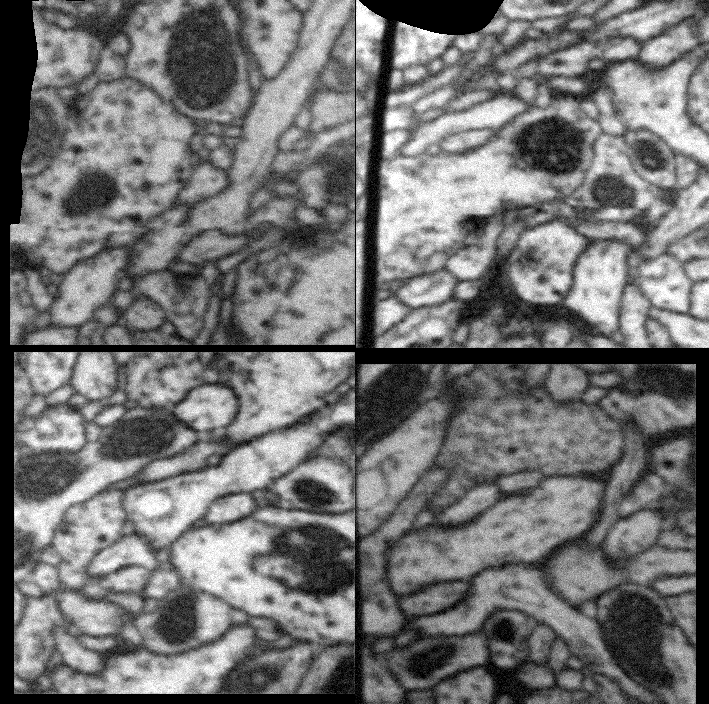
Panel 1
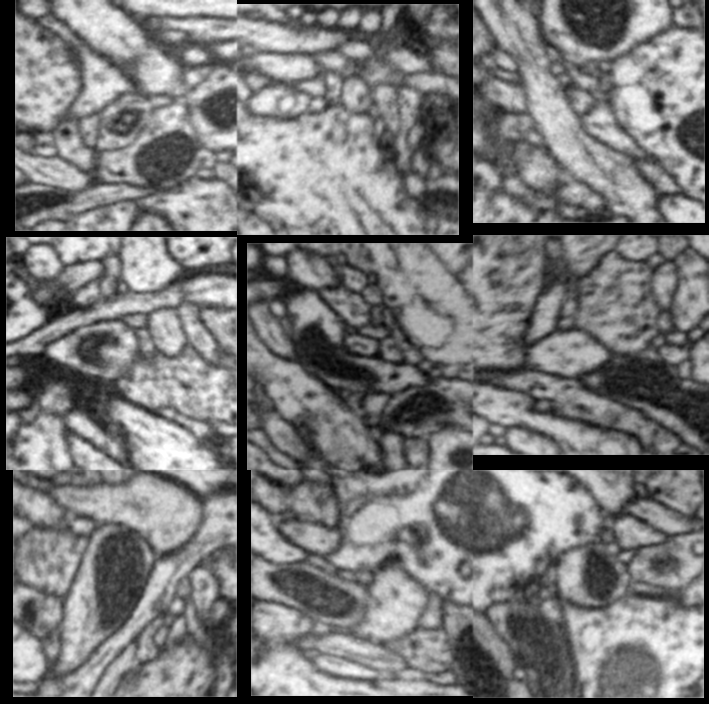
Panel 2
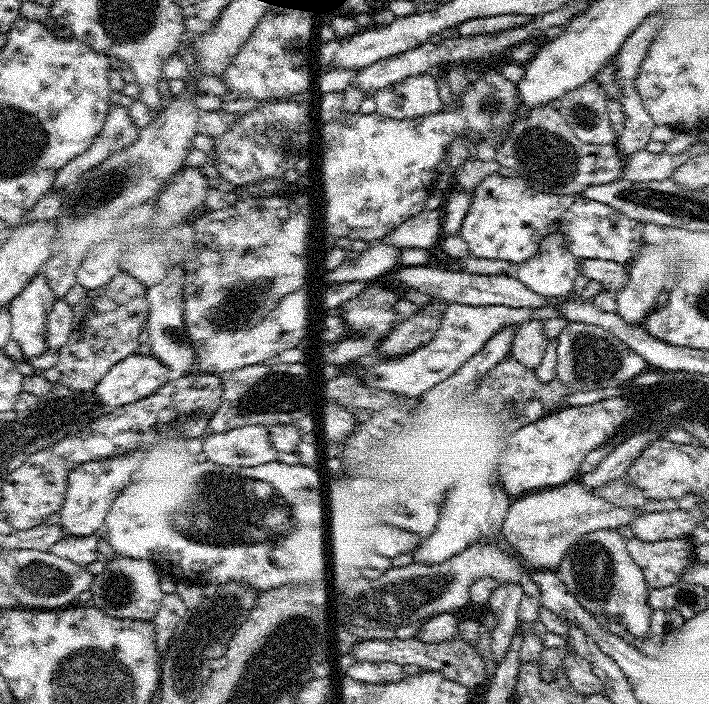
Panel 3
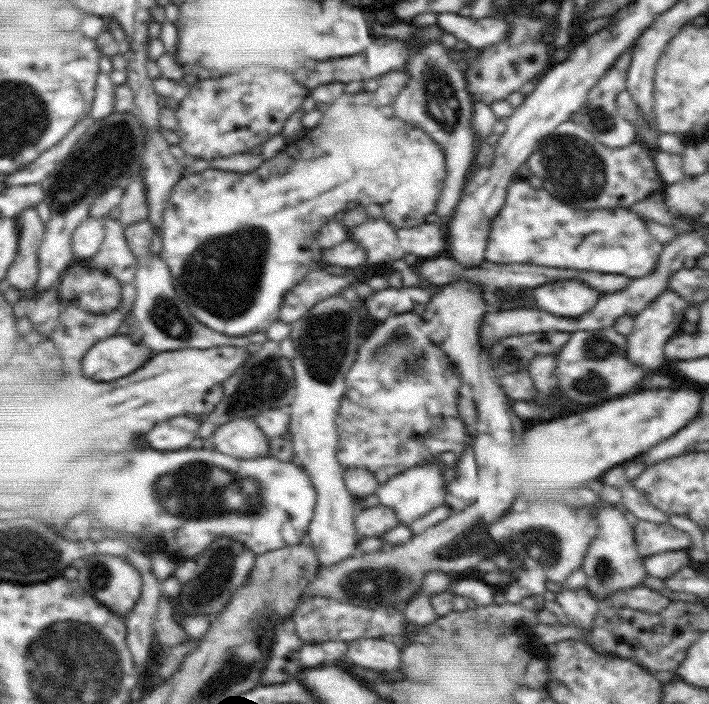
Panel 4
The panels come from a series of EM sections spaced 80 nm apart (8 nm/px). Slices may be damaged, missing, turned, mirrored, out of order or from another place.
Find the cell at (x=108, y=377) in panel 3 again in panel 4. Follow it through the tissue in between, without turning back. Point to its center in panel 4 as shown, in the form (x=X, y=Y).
(x=117, y=356)

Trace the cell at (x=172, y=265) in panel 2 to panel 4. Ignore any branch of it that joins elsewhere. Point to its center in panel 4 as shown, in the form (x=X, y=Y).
(x=569, y=298)

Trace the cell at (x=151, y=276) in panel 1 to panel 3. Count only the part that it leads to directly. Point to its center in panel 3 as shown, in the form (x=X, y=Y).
(x=146, y=260)

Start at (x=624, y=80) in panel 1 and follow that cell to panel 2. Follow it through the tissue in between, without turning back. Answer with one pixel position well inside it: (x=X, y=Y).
(x=104, y=83)

